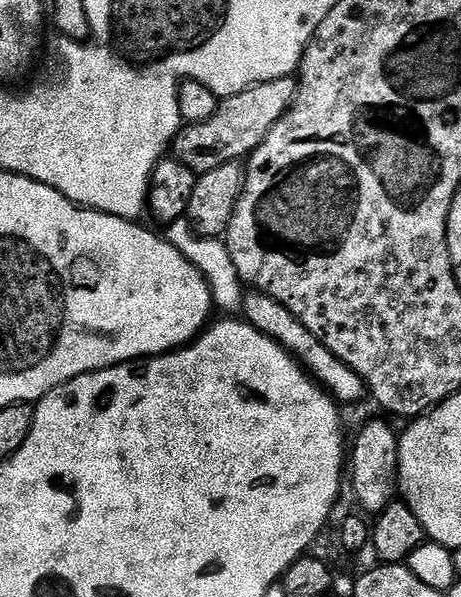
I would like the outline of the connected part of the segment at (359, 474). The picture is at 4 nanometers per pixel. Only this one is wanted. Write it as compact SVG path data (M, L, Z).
M387 421L365 422L355 442L349 445L349 489L354 494L354 504L367 515L378 515L385 511L385 507L389 507L399 493L400 434L397 429L395 433L390 425L392 422Z

